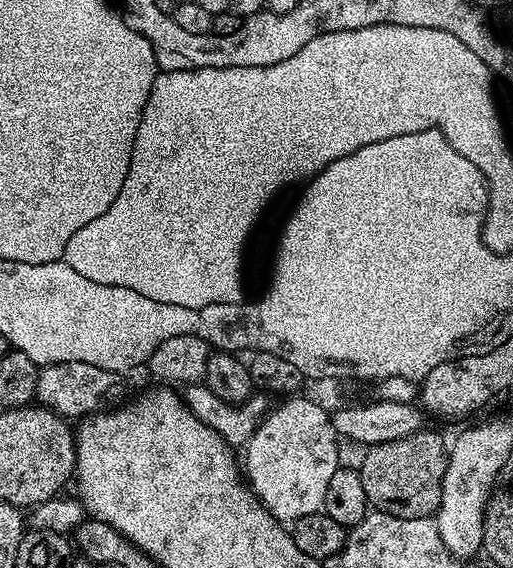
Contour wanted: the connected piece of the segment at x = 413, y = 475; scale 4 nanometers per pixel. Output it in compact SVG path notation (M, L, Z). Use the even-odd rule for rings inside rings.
M429 430L405 436L396 442L369 445L360 469L369 507L396 518L433 517L441 506L447 455L447 441L442 441L440 433Z

